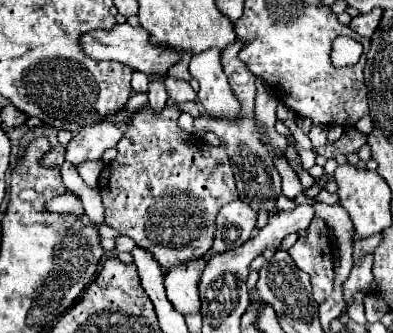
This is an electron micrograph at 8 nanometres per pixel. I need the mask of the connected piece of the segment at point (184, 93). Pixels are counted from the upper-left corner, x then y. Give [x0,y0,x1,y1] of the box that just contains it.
[165,78,197,104]

